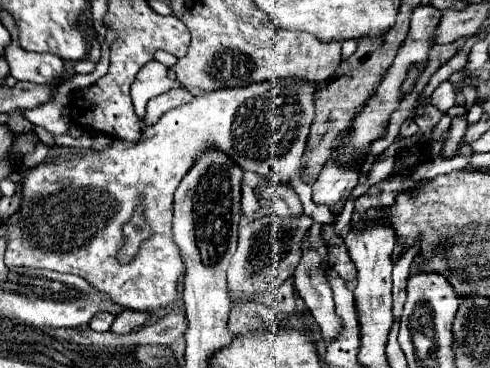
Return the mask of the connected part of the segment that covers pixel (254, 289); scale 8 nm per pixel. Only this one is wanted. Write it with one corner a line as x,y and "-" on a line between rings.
307,214
295,218
281,218
281,216
263,216
253,220
251,224
239,230
239,246
231,258
231,266
227,272
227,286
229,298
245,298
265,290
273,290
281,286
287,278
293,276
299,260
301,260
301,242
307,236
313,218

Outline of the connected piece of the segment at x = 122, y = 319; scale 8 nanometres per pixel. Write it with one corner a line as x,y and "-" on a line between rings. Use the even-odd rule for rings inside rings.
125,310
125,312
121,312
121,314
115,318
115,322
113,322
113,326
111,326
111,332
115,332
115,334
129,334
131,330
145,326
147,320
149,320
149,314

